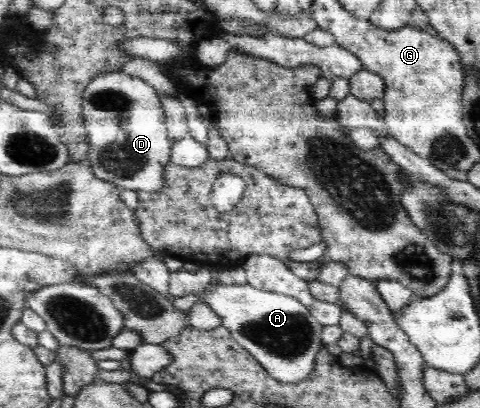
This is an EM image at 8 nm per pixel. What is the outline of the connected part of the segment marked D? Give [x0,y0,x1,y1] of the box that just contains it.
[82,70,172,192]

